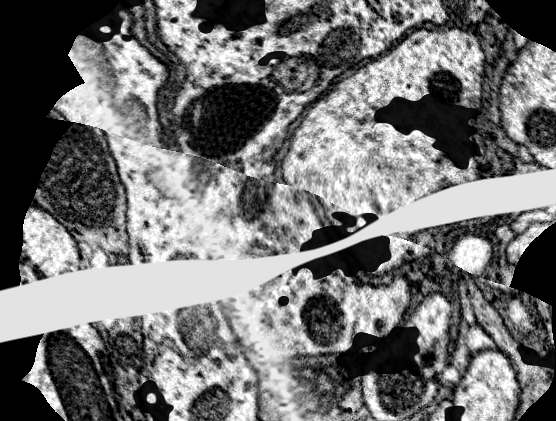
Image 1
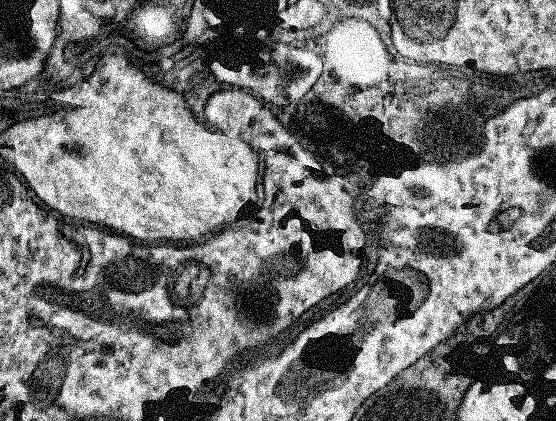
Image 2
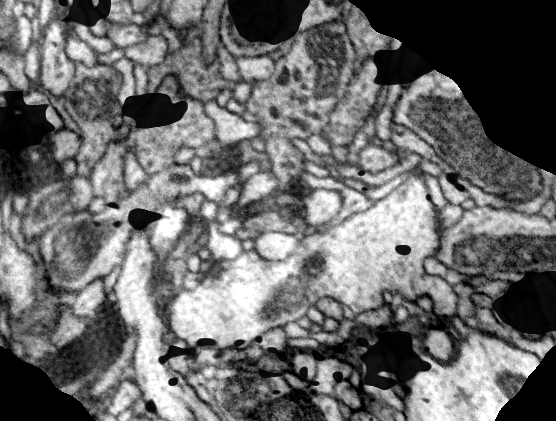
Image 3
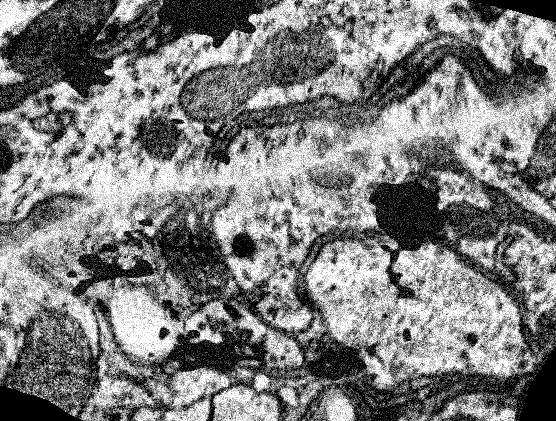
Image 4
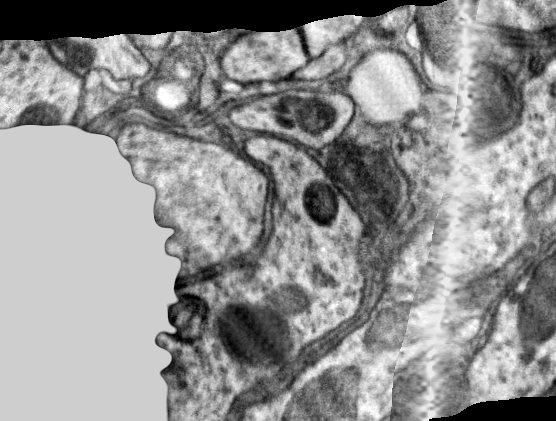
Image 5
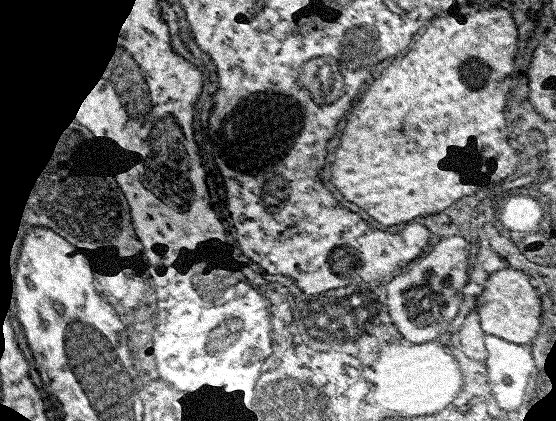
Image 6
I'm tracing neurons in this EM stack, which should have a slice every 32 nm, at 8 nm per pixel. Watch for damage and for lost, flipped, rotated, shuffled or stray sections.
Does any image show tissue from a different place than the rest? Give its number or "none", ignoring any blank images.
3

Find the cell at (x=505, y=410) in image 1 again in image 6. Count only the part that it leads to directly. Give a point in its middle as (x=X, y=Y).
(x=509, y=311)

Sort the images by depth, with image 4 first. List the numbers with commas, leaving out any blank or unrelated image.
4, 2, 5, 6, 1

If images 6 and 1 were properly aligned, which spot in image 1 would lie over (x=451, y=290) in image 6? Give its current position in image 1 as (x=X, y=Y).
(x=430, y=373)

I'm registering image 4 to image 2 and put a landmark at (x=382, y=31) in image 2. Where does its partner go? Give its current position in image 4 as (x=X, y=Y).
(x=109, y=343)

